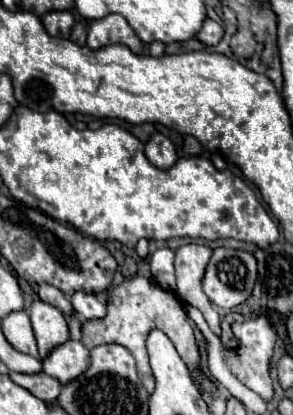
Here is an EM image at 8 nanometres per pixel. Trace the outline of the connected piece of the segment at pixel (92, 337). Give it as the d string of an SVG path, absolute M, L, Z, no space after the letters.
M135 275L131 279L125 279L123 285L115 287L113 293L109 295L109 303L107 303L107 315L105 319L99 319L99 321L85 321L81 331L83 331L83 345L87 349L93 349L97 345L103 345L103 343L117 343L117 345L123 345L137 361L137 373L139 373L139 381L141 385L153 393L155 389L155 377L153 377L153 371L149 367L149 355L147 355L147 347L145 347L145 341L149 337L149 333L153 329L161 329L175 345L177 353L181 355L181 359L185 361L189 373L191 373L191 379L193 383L201 385L205 391L209 391L211 395L217 393L217 383L211 381L209 377L205 377L199 369L199 363L201 363L201 355L199 355L199 345L195 341L195 333L193 333L193 327L189 323L189 317L185 315L185 309L183 309L183 303L179 297L171 295L169 291L163 291L157 283L153 283L151 279L145 279L141 275Z

